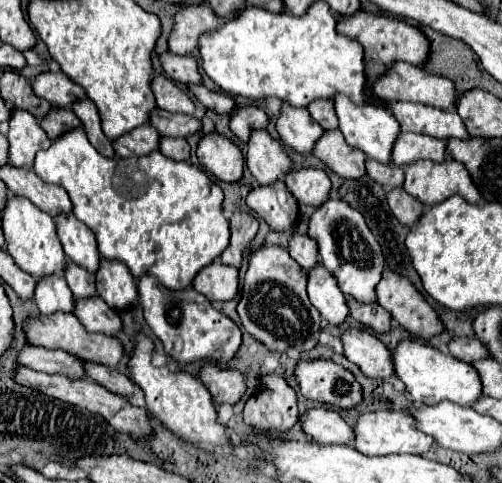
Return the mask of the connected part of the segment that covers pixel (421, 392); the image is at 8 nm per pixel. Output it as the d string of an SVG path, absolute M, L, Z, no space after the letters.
M400 341L392 353L392 363L396 377L406 385L406 391L412 395L416 407L436 405L444 399L456 405L470 407L482 395L482 383L470 363L462 363L452 355L444 355L438 349L426 345L424 341Z

